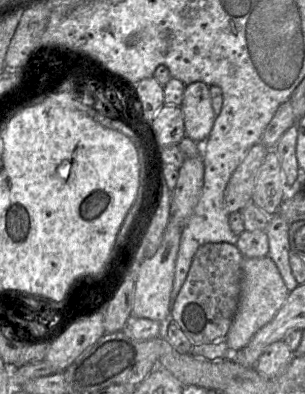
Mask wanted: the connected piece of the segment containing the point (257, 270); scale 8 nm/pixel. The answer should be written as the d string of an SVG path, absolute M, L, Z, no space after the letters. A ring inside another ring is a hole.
M269 257L246 258L242 262L242 281L237 311L225 337L232 353L244 348L254 334L270 322L285 303L289 291L280 272Z

